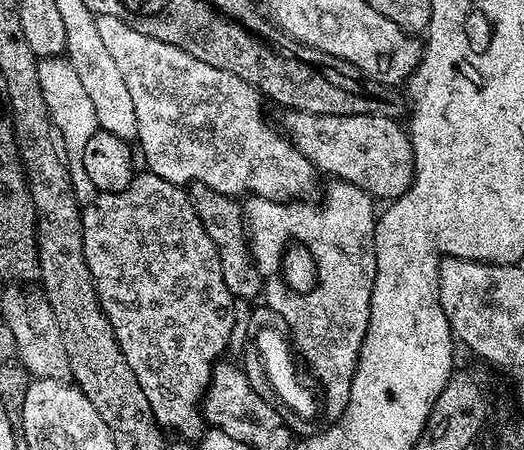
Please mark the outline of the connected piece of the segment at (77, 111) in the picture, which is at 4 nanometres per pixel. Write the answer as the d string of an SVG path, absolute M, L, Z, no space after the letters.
M44 58L39 61L39 65L42 98L52 116L52 127L62 137L62 148L68 155L66 163L72 178L72 189L76 192L77 200L81 202L91 201L92 197L97 195L97 190L90 182L90 178L86 178L86 170L79 157L86 146L86 142L90 142L90 138L100 127L98 118L94 114L94 105L90 103L86 89L82 87L78 74L74 74L74 70L67 59Z

